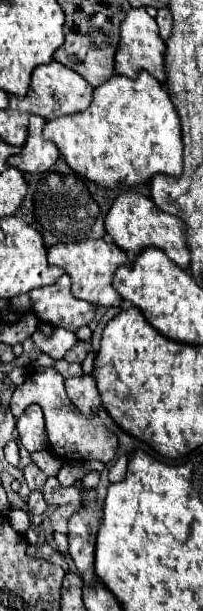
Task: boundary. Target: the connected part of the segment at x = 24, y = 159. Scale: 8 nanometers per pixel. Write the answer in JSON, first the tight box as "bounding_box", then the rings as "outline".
{"bounding_box":[16,116,58,174],"outline":[[[30,116],[26,144],[22,146],[22,152],[16,156],[18,168],[22,172],[30,172],[30,174],[46,172],[58,160],[58,148],[52,140],[44,138],[42,126],[44,126],[44,118]]]}

